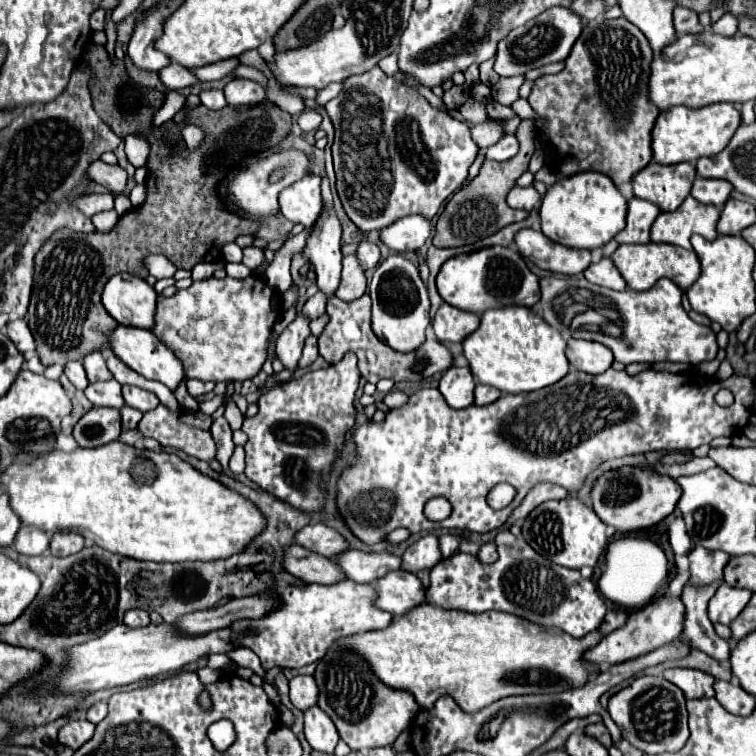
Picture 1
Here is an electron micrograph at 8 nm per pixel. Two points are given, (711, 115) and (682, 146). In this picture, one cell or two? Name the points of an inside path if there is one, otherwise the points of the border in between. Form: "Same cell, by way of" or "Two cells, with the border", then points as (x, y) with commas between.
Same cell, by way of (700, 138)

